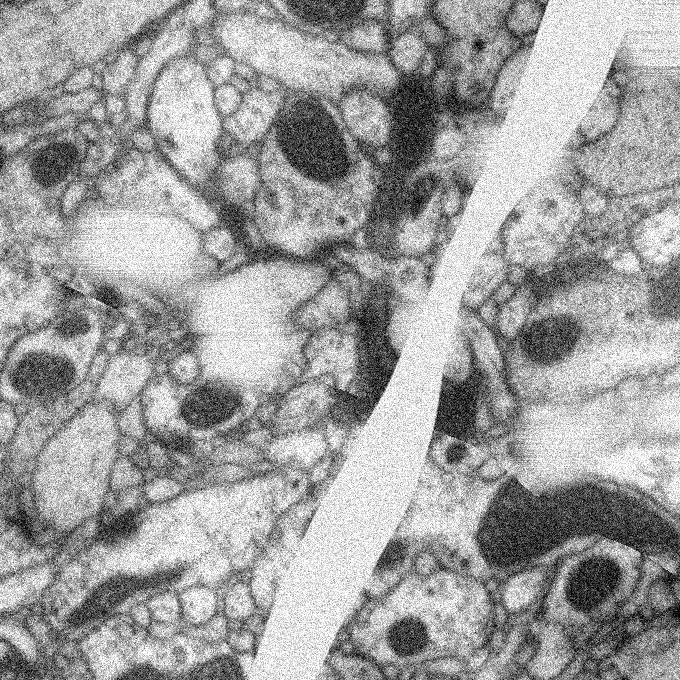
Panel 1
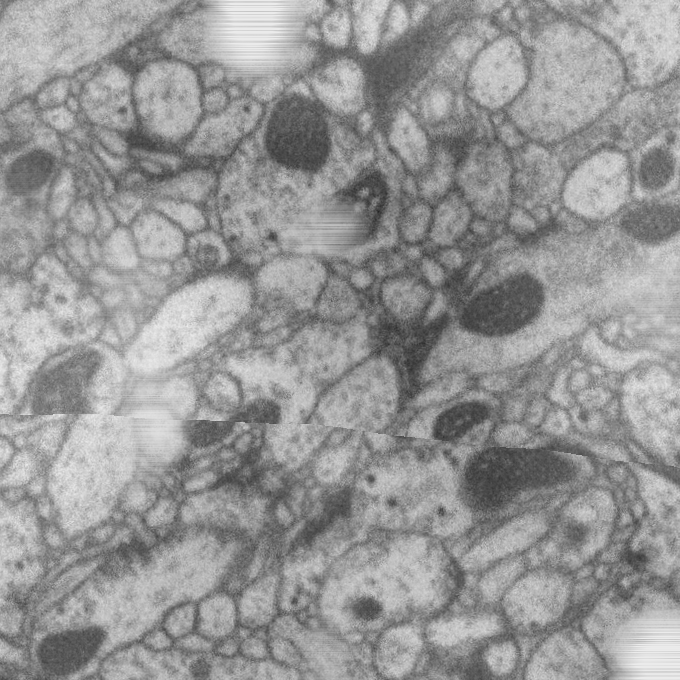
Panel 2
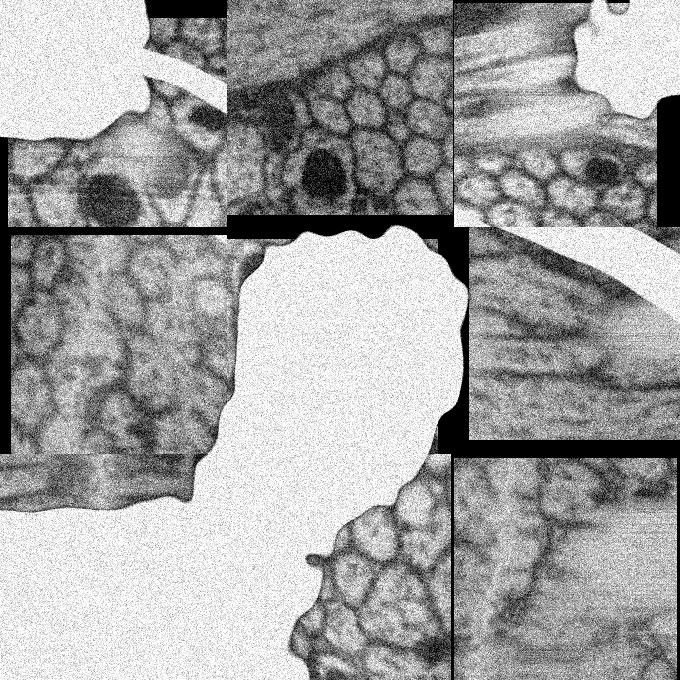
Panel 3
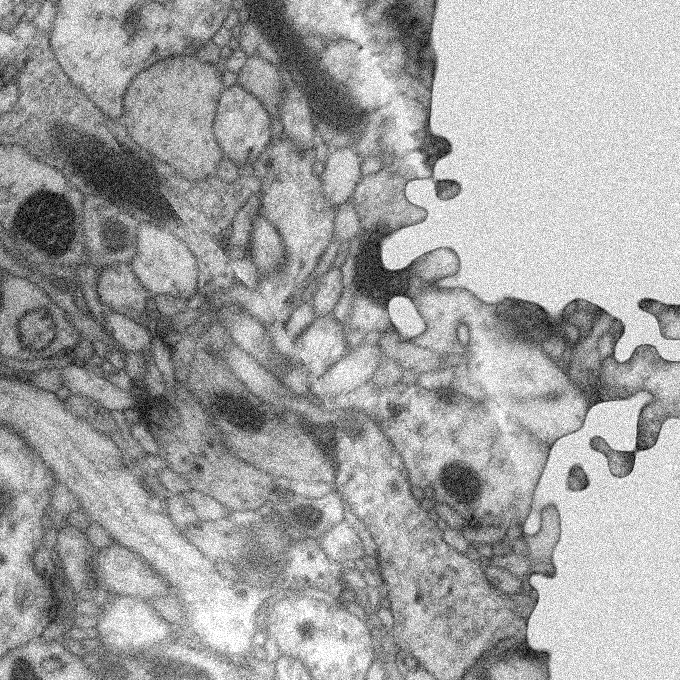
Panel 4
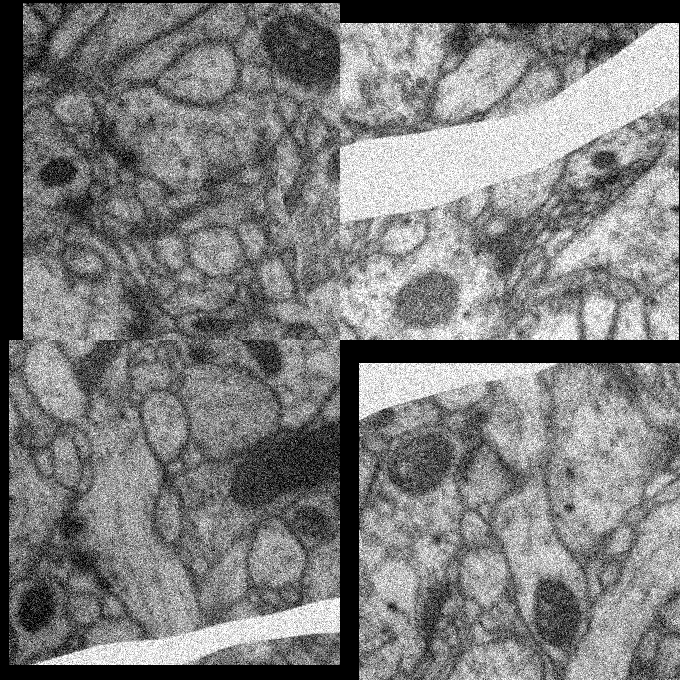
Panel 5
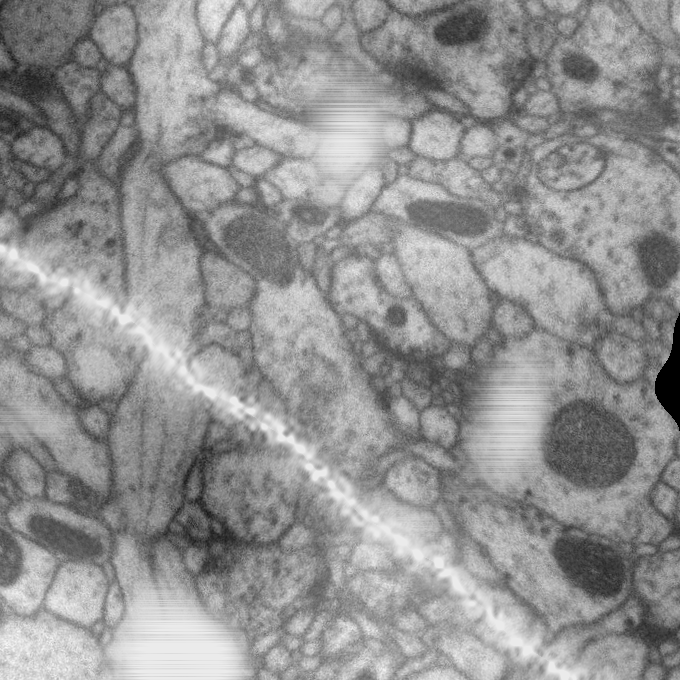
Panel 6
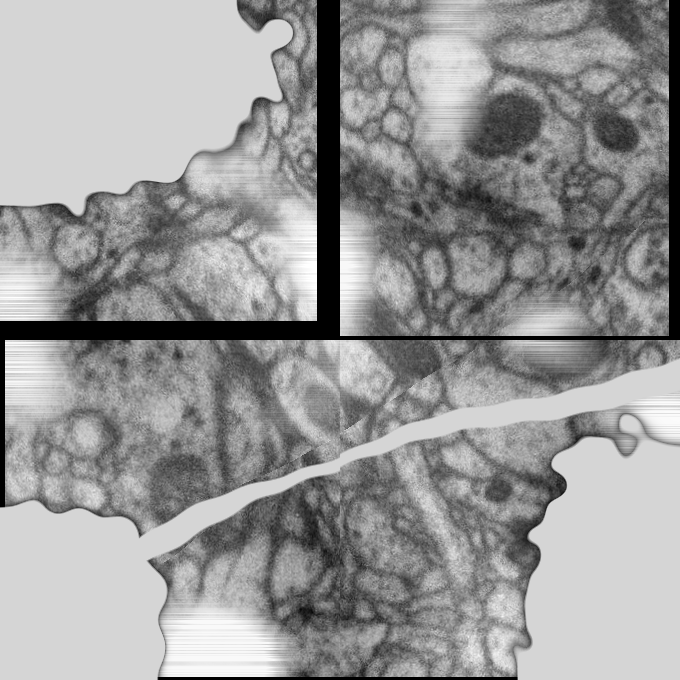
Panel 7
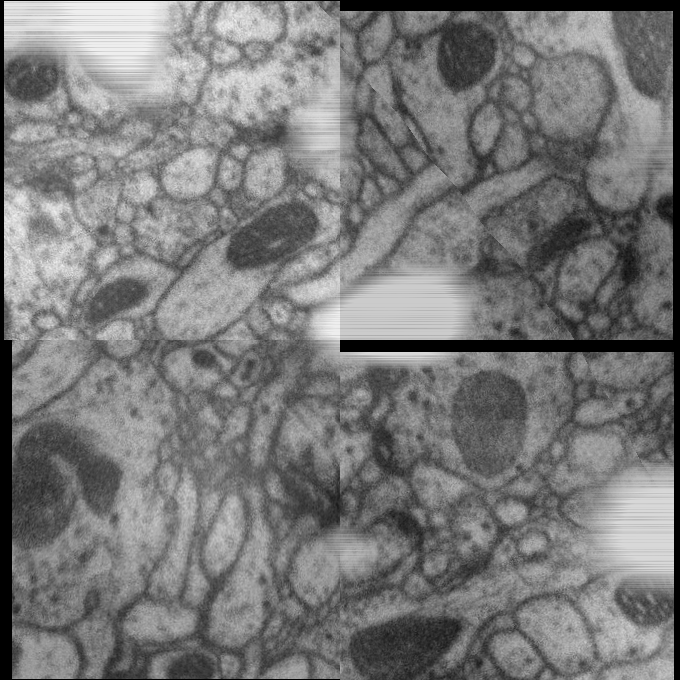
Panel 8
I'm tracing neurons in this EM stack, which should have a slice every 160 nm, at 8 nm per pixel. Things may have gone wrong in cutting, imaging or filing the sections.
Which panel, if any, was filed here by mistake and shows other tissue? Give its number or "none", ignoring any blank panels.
3

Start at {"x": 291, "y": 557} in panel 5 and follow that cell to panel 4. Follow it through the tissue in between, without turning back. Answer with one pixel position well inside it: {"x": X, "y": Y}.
{"x": 167, "y": 266}

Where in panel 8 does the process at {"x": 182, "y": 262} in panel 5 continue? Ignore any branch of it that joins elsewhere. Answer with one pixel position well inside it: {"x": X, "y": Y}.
{"x": 139, "y": 188}

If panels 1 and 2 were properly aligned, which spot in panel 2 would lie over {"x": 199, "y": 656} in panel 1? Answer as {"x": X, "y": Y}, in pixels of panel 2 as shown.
{"x": 215, "y": 669}

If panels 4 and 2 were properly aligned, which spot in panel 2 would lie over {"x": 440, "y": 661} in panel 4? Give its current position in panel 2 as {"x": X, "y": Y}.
{"x": 239, "y": 574}

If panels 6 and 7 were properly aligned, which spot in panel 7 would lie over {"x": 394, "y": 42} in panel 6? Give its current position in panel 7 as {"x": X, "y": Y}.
{"x": 429, "y": 159}

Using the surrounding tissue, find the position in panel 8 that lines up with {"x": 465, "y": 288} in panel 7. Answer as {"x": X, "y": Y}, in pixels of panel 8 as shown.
{"x": 192, "y": 199}

